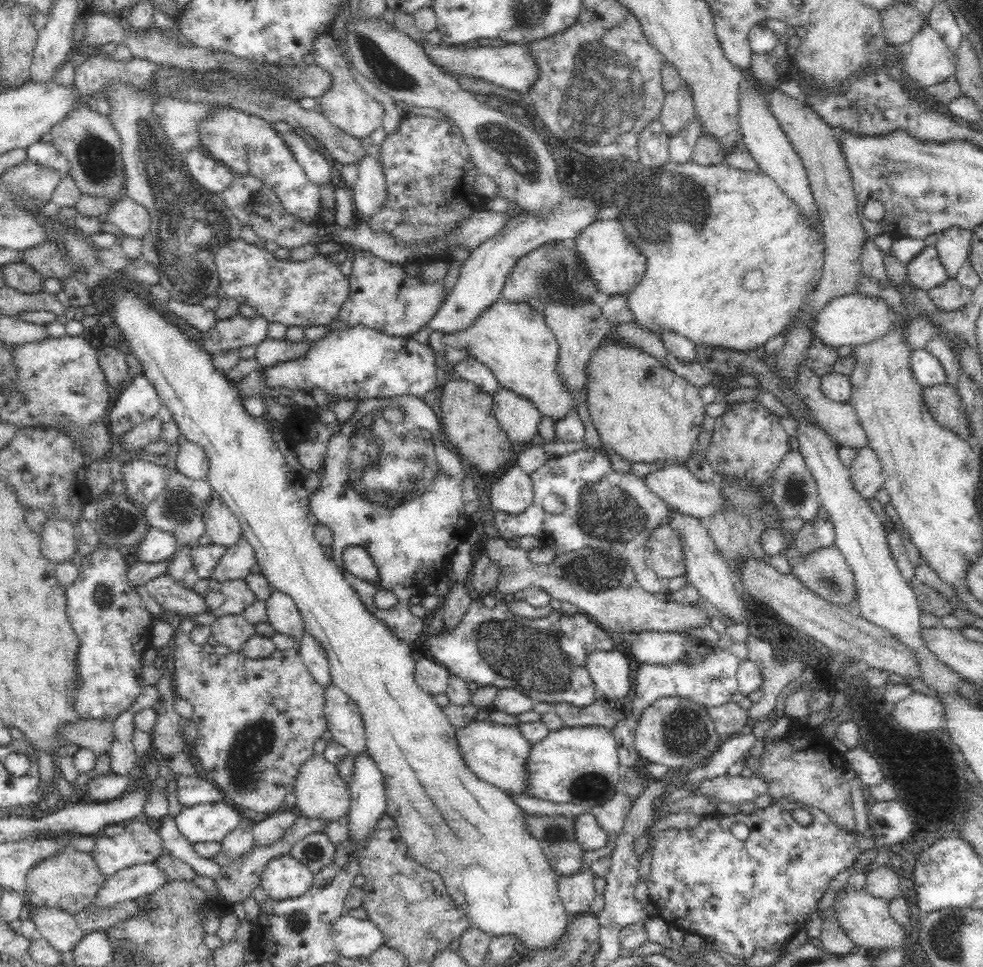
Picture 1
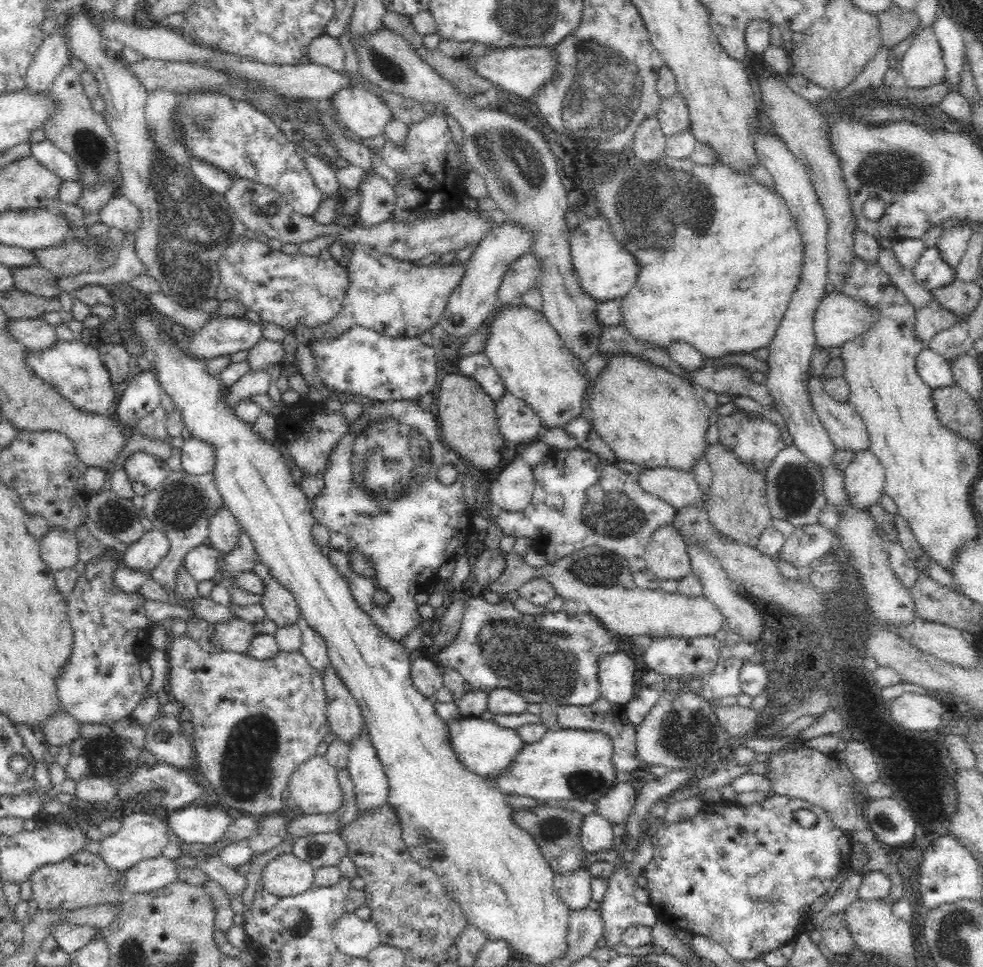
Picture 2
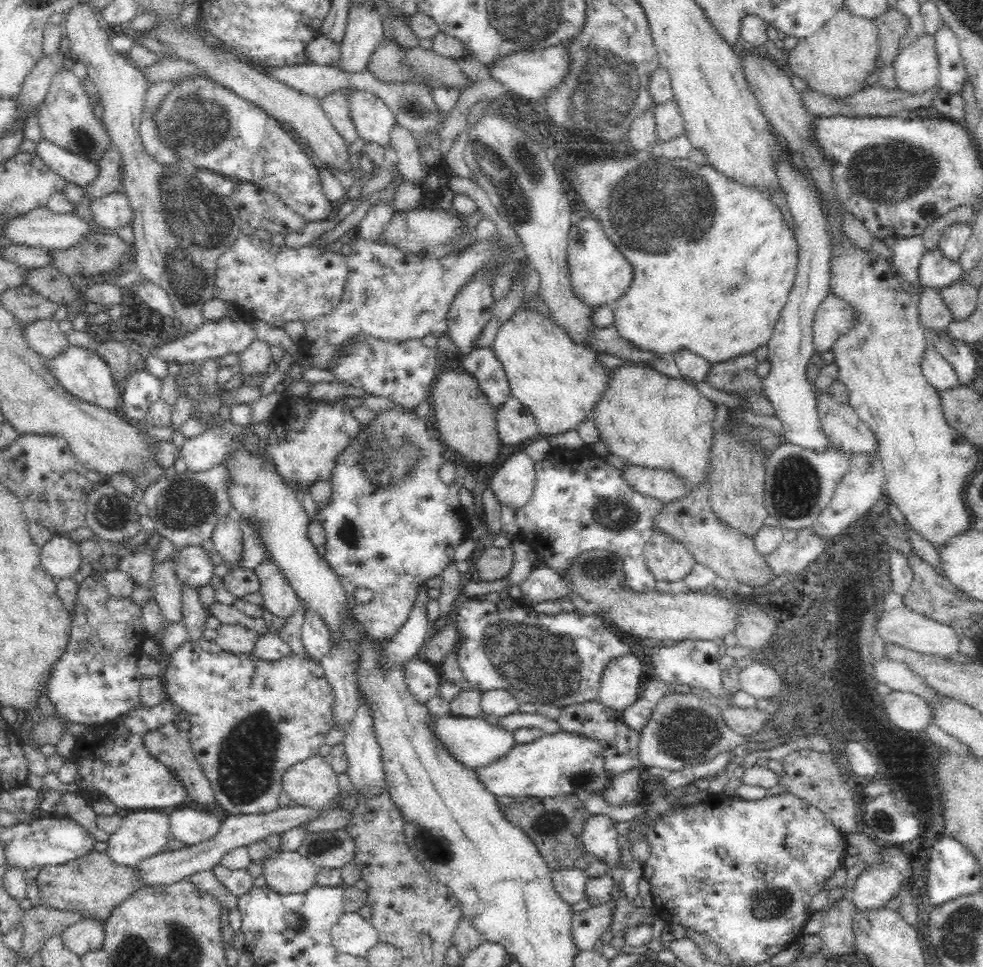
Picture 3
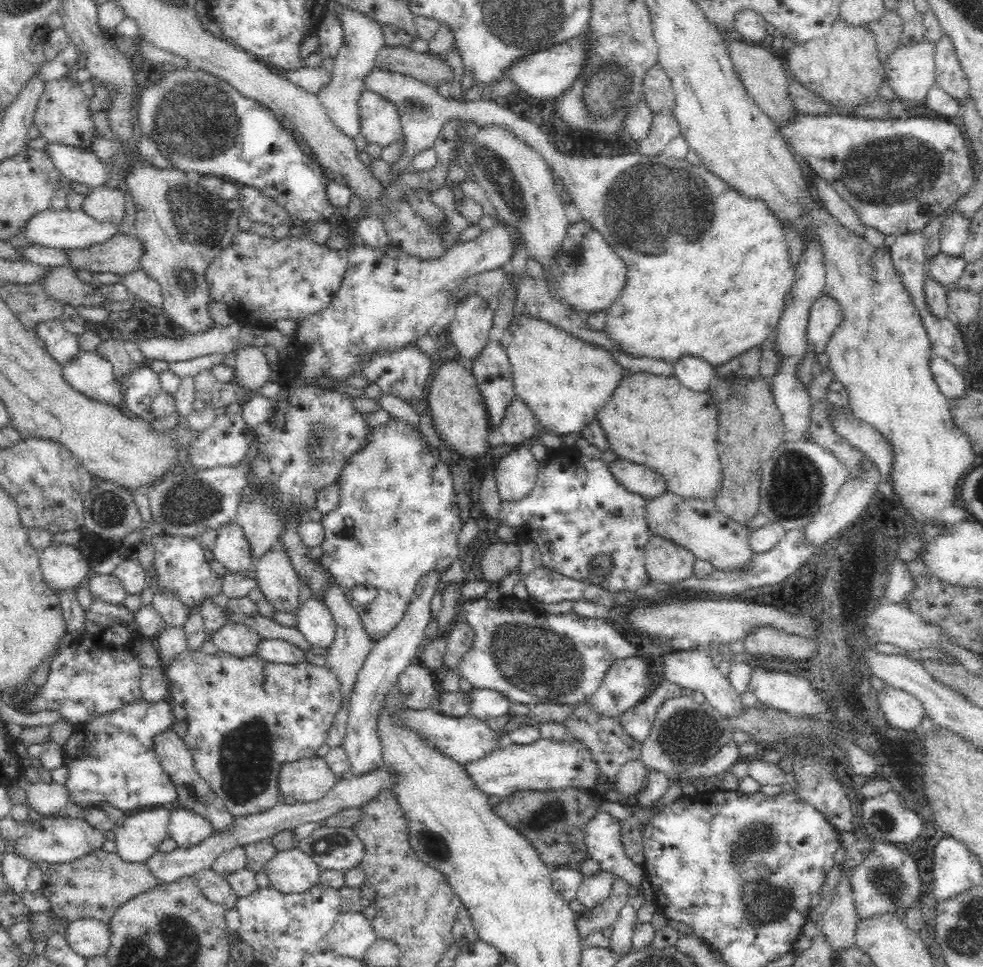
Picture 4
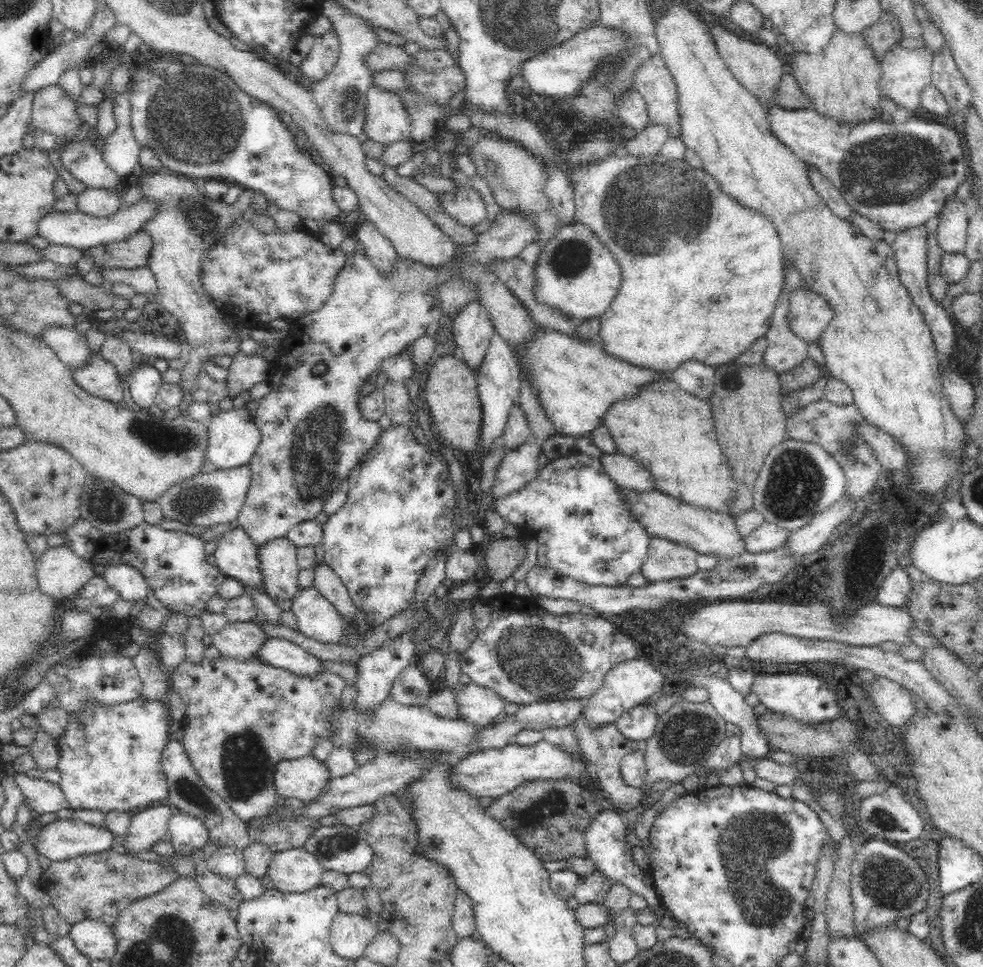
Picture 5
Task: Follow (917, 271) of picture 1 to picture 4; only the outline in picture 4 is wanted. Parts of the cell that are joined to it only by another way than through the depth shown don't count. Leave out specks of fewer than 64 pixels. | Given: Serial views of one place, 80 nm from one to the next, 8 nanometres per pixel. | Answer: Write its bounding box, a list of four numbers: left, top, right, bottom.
[924,252,967,286]

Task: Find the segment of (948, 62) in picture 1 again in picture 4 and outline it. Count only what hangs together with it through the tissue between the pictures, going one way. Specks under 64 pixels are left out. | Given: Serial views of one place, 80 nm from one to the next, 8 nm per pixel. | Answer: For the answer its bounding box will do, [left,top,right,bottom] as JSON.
[883,39,935,102]

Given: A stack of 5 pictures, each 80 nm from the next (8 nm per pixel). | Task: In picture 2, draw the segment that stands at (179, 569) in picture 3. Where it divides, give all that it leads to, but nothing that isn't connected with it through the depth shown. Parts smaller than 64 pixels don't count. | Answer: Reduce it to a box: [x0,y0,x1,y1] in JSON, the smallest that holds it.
[184,544,220,581]

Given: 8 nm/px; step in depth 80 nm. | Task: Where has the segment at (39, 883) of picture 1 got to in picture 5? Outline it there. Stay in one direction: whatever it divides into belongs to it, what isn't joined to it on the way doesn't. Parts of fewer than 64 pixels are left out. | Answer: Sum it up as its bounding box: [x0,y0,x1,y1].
[39,850,178,926]

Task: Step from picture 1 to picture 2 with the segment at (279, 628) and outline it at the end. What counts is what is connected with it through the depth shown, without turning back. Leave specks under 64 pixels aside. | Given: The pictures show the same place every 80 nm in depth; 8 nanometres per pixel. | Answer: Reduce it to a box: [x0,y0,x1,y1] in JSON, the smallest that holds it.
[251,562,301,628]

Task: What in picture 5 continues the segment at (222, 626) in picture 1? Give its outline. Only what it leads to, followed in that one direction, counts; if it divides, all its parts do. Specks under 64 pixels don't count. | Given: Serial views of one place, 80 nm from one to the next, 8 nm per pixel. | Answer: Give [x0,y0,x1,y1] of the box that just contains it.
[211,622,267,660]

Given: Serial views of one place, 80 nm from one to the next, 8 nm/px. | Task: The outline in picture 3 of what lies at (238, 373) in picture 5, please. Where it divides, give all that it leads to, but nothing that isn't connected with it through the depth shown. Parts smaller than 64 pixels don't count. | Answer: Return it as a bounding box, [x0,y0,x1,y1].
[240,340,281,377]

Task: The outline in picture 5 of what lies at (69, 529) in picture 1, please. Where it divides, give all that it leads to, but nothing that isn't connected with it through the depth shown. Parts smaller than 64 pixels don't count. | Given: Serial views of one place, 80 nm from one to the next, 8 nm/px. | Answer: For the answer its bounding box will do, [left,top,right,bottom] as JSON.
[36,545,94,603]

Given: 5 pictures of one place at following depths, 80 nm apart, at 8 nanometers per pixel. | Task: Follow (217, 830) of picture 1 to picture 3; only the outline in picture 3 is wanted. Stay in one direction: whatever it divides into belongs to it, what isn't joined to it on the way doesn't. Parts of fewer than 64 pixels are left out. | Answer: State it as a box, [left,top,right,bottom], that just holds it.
[168,808,224,846]

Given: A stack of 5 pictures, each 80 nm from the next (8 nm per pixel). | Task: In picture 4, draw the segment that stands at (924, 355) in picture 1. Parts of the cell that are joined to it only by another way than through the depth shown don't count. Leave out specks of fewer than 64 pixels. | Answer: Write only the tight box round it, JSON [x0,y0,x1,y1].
[929,355,967,399]

